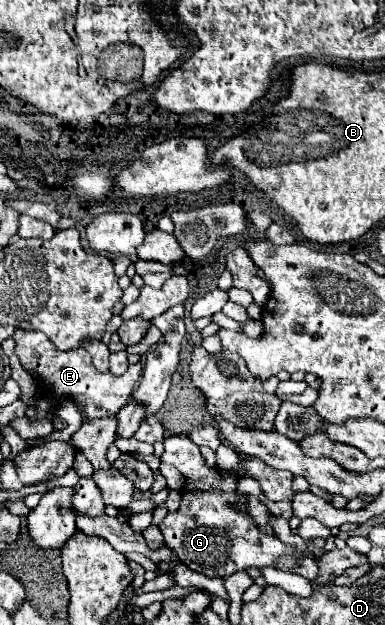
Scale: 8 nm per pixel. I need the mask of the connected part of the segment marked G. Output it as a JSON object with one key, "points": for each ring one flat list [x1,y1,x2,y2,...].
{"points":[[170,436,164,440,164,454,160,456,162,464,176,466,186,479,180,508,174,514,166,514,158,526,166,546,176,552,180,562,204,576,224,578,250,566,274,566,280,556,292,554,292,546,282,544,276,536,260,532,254,518,246,512,246,500,242,494,238,494,236,486,236,478,240,478,240,474,234,470,206,468,202,464,202,455,192,452,194,449,199,451,188,436]]}

